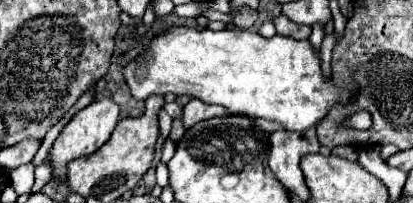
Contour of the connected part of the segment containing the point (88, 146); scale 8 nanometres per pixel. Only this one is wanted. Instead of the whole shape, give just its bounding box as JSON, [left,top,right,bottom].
[50,98,120,184]

